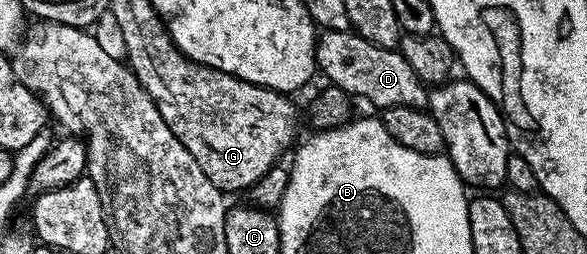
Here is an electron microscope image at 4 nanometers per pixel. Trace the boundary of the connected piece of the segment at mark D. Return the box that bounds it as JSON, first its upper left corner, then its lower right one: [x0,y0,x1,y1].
[316,29,429,111]

